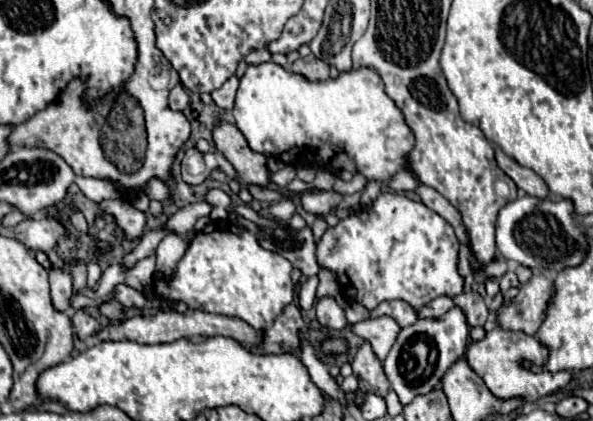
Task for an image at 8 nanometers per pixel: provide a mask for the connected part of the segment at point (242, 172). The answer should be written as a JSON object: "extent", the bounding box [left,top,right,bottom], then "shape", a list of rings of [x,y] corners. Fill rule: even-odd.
{"extent":[213,121,271,187],"shape":[[[221,121],[219,127],[213,131],[213,139],[217,151],[235,167],[243,183],[257,185],[257,187],[267,187],[271,183],[267,157],[263,153],[253,153],[243,133],[235,125]]]}

